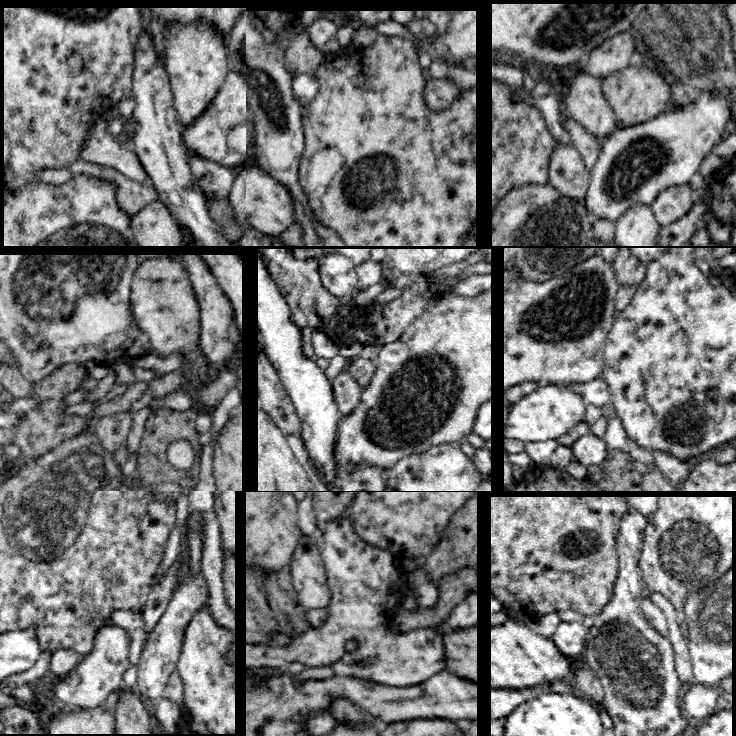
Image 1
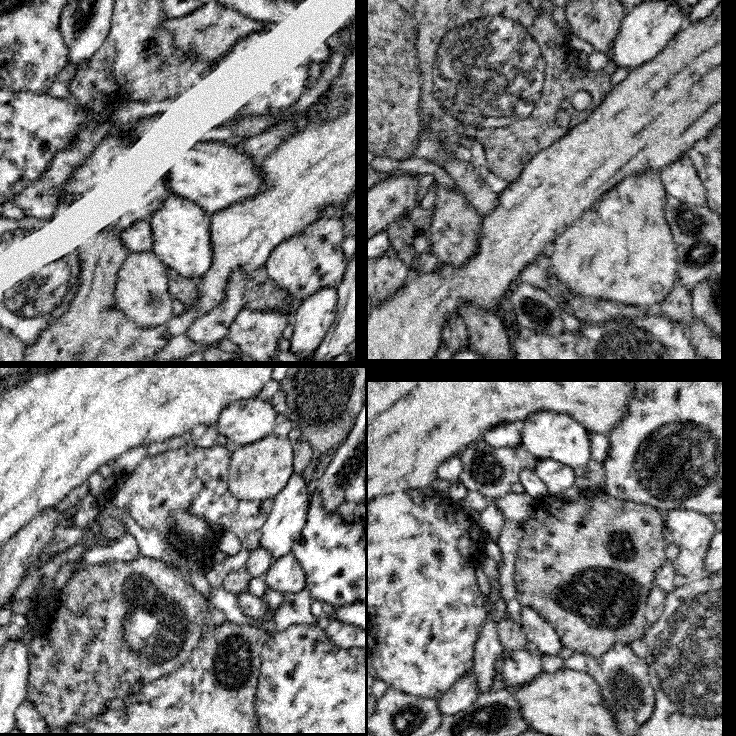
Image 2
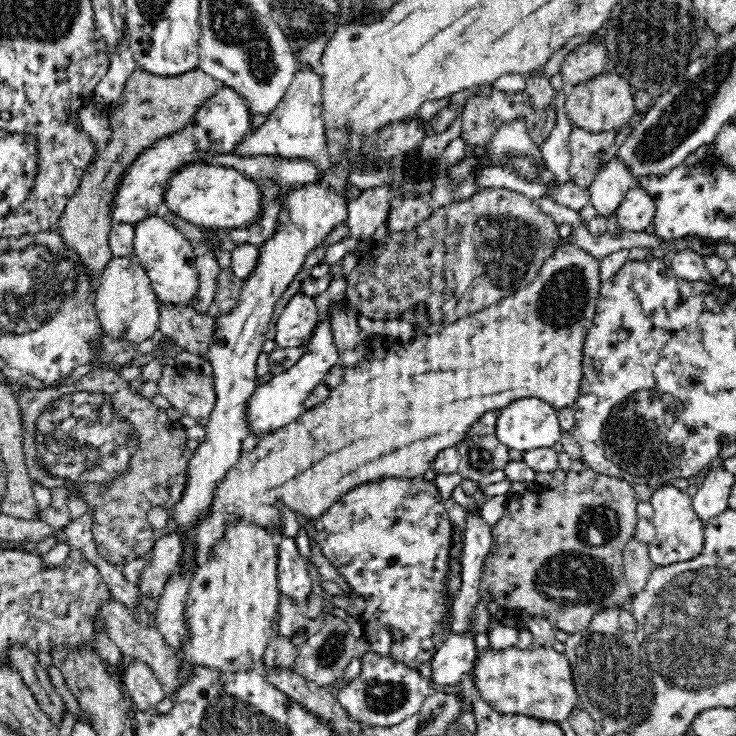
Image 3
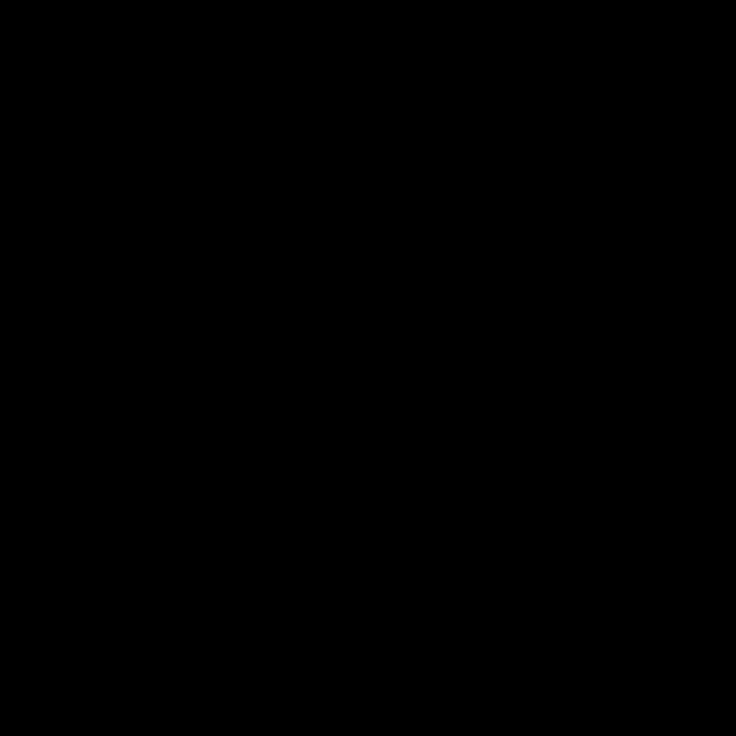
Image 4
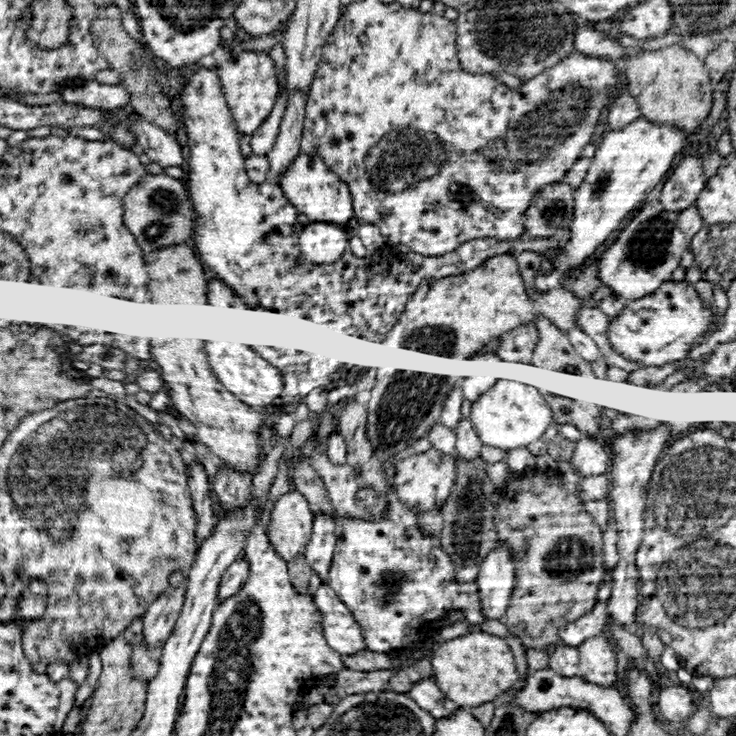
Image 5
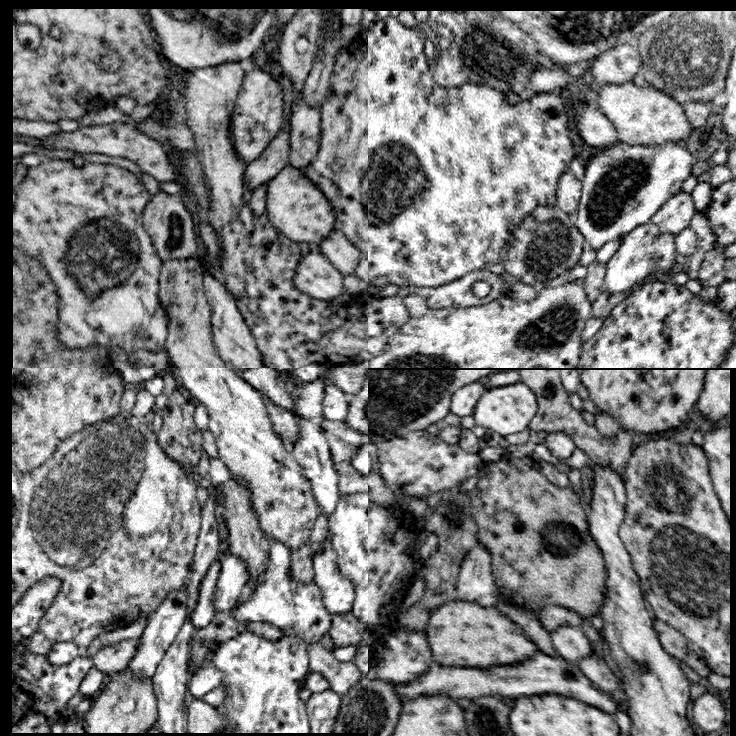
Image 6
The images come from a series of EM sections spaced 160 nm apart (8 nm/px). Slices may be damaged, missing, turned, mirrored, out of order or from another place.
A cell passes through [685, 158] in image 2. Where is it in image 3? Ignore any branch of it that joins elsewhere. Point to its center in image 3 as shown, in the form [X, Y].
[295, 582]

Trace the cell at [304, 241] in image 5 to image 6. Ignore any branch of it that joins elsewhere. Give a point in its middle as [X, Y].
[315, 276]

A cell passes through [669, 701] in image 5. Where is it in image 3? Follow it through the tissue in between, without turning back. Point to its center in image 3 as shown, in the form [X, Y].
[715, 726]

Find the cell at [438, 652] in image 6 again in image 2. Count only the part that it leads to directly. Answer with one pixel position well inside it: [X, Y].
[568, 706]

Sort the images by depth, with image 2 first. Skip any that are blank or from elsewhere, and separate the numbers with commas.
2, 3, 1, 6, 5

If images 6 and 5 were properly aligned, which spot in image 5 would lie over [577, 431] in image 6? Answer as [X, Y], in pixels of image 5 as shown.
[610, 440]

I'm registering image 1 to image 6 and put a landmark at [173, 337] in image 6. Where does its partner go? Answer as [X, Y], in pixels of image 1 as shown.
[159, 340]

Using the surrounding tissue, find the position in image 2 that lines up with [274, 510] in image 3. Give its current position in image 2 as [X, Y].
[658, 129]

